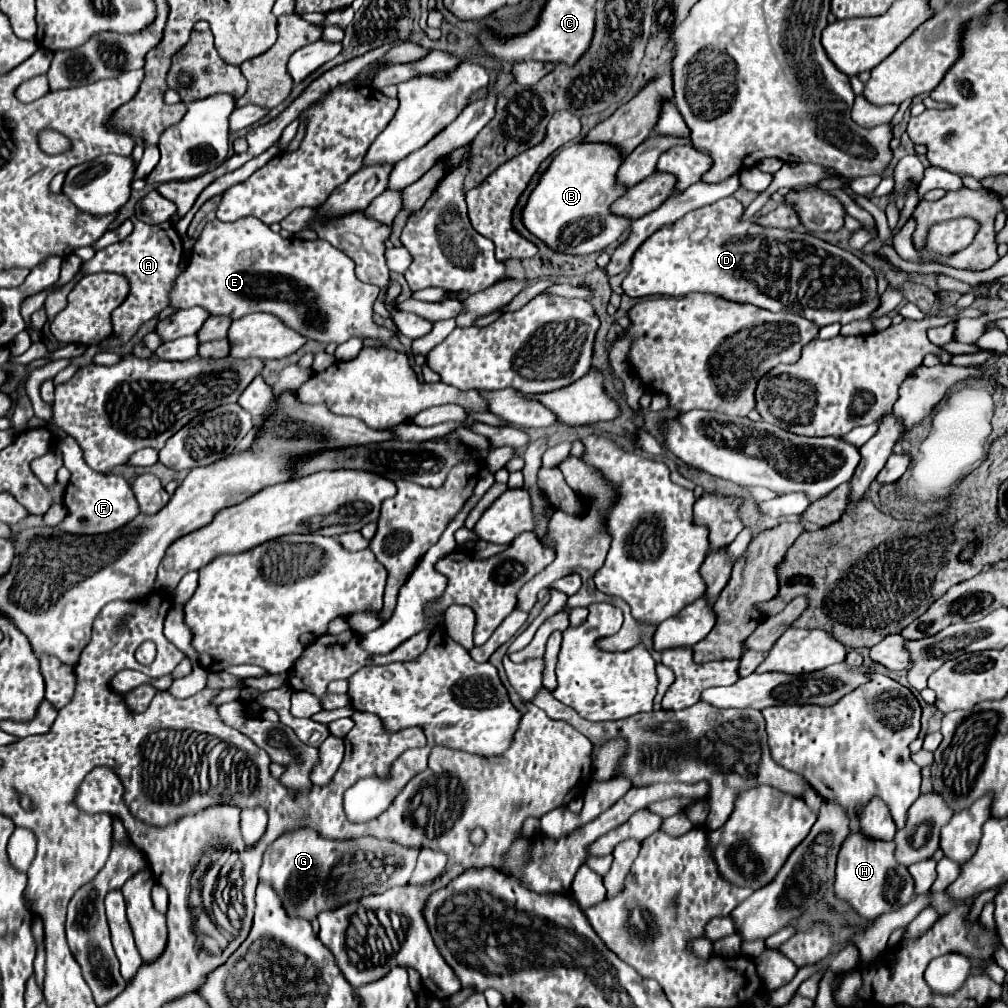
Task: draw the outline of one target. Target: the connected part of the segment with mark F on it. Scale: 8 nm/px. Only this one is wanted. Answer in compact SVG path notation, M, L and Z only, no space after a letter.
M70 436L58 442L58 448L64 454L64 466L72 472L72 478L64 492L64 504L68 508L68 516L58 526L60 530L72 532L72 534L104 534L104 532L118 530L120 526L124 526L126 522L130 522L140 514L132 488L122 476L106 476L102 472L92 470L84 462L80 446Z

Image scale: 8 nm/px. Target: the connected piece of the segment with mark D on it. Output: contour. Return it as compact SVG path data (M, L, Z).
M722 198L710 206L698 208L682 216L676 224L664 226L654 232L644 244L634 252L630 272L622 280L622 290L630 298L644 296L686 296L690 292L714 294L722 300L754 304L770 312L792 312L804 316L806 320L826 326L826 324L848 324L852 320L870 318L878 308L880 298L876 294L876 278L870 266L866 266L858 256L832 246L812 234L802 234L794 230L762 228L752 220L740 220L744 206L736 198Z

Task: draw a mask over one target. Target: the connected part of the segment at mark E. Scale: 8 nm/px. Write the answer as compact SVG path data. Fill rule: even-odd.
M240 218L238 222L208 222L194 246L194 254L188 260L188 266L178 276L174 290L172 290L172 304L174 308L192 308L202 306L210 314L230 316L238 320L252 312L268 312L278 316L286 326L294 328L302 336L318 342L336 342L342 344L354 336L358 338L378 338L388 340L394 332L380 328L372 320L372 302L380 294L378 286L360 282L354 274L354 262L332 244L324 240L298 240L298 238L282 238L280 234L272 232L266 224L258 218Z

